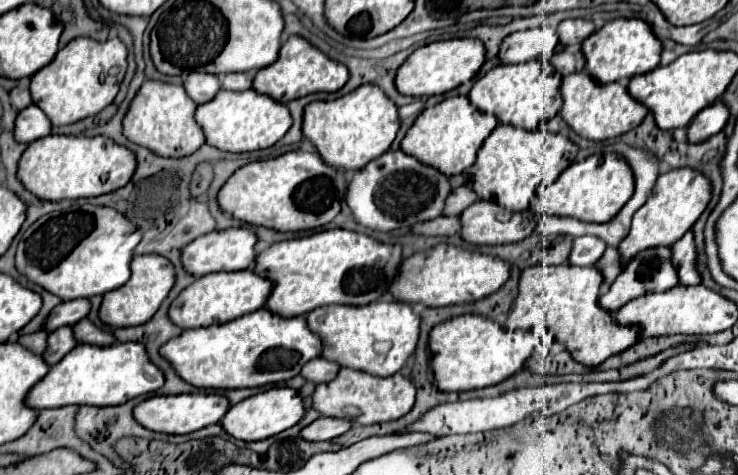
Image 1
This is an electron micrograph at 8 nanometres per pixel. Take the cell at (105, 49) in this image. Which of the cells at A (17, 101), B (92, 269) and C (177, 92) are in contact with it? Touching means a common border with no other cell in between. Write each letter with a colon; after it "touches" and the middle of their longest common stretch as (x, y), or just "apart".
A: touches (29, 91)
B: apart
C: apart

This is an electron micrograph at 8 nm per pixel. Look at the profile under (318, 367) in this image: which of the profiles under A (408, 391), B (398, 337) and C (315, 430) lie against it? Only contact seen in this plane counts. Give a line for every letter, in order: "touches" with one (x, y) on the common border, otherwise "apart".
A: touches (330, 379)
B: touches (329, 361)
C: apart

